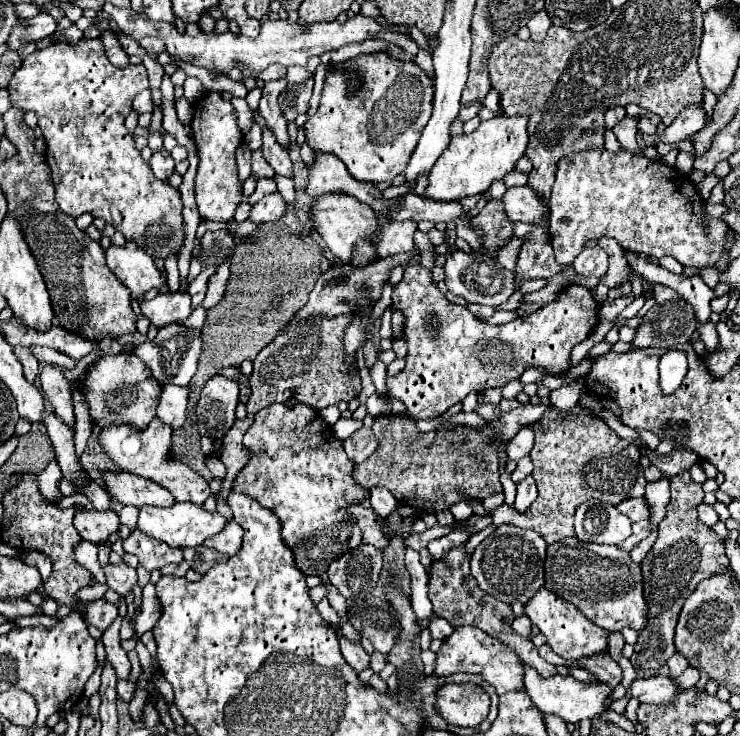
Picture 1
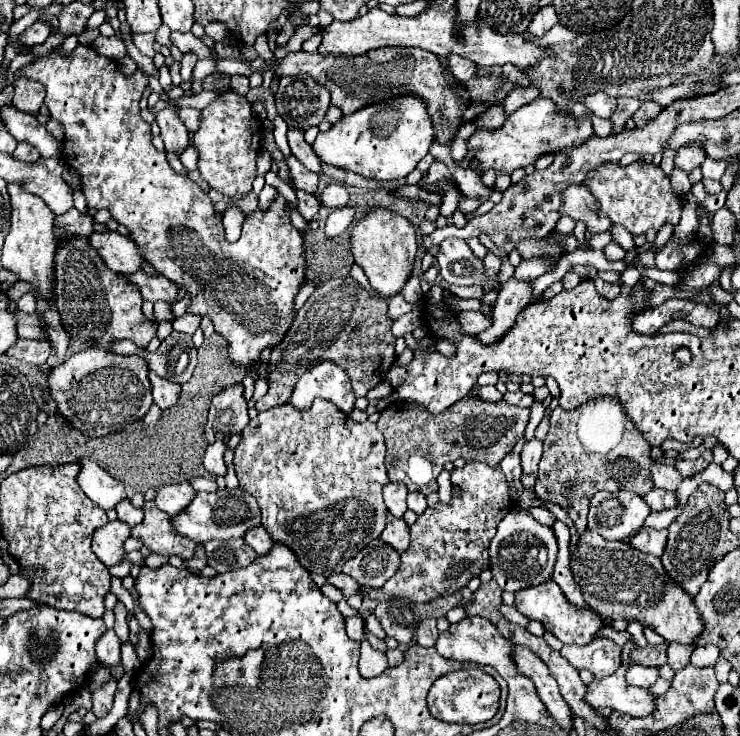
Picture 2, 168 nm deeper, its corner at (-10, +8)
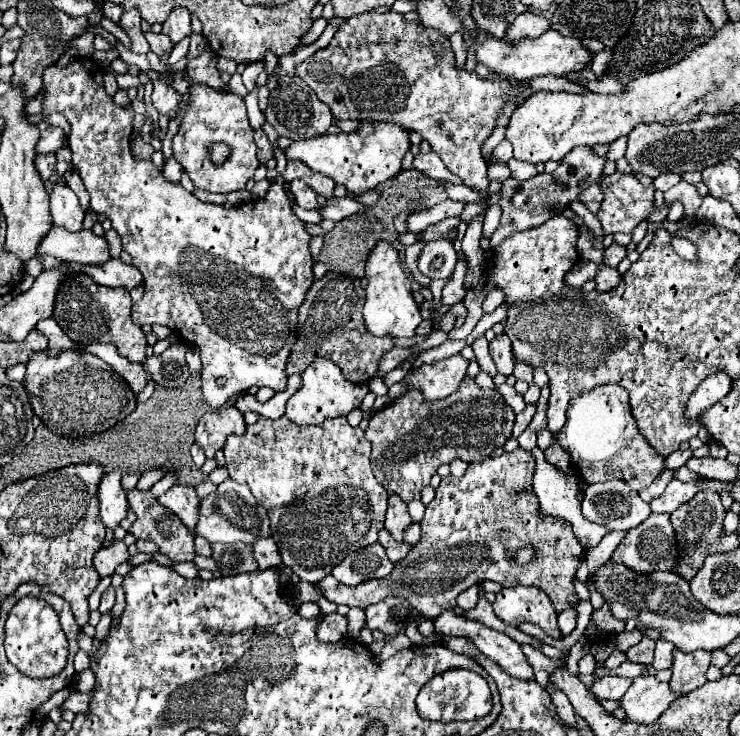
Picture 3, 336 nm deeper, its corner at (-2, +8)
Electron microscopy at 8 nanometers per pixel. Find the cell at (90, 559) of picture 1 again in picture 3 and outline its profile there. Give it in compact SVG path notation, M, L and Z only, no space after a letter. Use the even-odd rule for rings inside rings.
M74 691L74 693L64 701L62 709L68 709L68 711L72 711L72 713L84 713L84 711L88 711L90 701L92 701L92 695Z

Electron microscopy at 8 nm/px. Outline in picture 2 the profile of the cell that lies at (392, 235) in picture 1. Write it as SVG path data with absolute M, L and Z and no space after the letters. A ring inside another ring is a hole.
M372 209L362 221L354 223L352 227L352 253L356 265L360 265L370 279L374 291L378 291L384 299L390 299L402 293L406 281L412 275L414 261L416 261L416 229L408 223L402 215L386 211L386 209Z

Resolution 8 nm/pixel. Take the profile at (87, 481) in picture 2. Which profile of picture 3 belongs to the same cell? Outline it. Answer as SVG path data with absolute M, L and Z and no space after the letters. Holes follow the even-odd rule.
M112 471L102 477L98 485L98 503L100 503L100 517L102 523L114 529L126 517L126 493L121 485L121 473Z

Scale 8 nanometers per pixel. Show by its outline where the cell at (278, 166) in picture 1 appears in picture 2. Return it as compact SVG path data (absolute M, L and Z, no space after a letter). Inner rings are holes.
M290 155L290 159L286 161L288 167L290 167L290 175L292 175L292 181L296 185L298 191L306 191L306 193L316 193L318 185L320 185L320 177L314 175L312 171L308 171L296 157Z

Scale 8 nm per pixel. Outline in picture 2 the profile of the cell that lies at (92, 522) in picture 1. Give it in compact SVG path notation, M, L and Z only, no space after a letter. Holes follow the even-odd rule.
M110 521L110 525L104 525L94 531L92 539L92 551L96 557L106 565L118 565L124 559L124 541L130 537L130 527L122 521Z

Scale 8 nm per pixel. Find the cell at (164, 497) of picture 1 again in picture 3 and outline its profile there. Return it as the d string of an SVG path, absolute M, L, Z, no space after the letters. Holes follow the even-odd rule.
M174 485L164 495L158 497L158 503L170 509L174 515L180 517L180 521L190 529L196 525L196 507L200 503L194 487L188 485Z

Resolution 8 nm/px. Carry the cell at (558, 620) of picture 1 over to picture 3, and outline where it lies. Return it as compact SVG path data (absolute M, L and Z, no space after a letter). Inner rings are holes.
M518 585L518 587L502 589L496 595L492 607L496 617L508 625L520 625L528 621L540 625L552 639L564 637L556 623L556 611L552 607L552 601L538 587Z

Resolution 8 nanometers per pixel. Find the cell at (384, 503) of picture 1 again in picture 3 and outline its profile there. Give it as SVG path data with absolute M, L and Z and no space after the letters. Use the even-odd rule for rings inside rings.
M390 495L388 499L388 511L386 511L386 529L390 531L390 535L398 541L402 541L402 531L412 523L408 511L406 511L406 503L398 497L398 495Z

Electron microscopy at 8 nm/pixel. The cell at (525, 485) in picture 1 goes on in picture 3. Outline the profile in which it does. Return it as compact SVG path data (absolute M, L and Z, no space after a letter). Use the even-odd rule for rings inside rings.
M524 431L520 437L518 437L518 445L524 449L524 451L532 451L536 447L536 433L534 431Z

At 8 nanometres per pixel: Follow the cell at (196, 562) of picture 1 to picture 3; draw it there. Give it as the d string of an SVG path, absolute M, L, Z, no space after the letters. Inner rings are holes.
M214 543L212 559L216 561L220 575L238 575L258 569L252 559L252 547L246 543Z

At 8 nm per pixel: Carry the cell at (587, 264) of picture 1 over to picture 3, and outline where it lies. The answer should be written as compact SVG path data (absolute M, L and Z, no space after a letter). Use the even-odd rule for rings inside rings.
M612 243L612 245L604 251L604 263L606 263L608 267L616 267L624 257L626 257L626 249L624 249L622 245L618 245L618 243Z

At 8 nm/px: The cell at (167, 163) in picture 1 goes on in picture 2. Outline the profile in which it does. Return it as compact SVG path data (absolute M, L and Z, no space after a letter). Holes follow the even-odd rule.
M168 107L156 115L156 123L160 125L160 137L164 139L164 145L168 151L180 153L188 145L188 129L178 117L178 111L174 107Z

